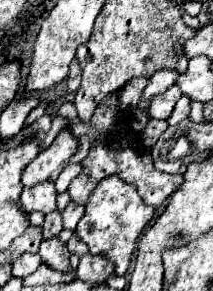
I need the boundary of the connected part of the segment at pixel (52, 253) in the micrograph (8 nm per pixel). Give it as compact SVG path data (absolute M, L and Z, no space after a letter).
M58 236L48 238L48 240L44 240L40 244L40 256L42 256L42 262L48 264L54 270L60 270L60 272L66 272L68 270L70 252L68 252L66 244L62 244L58 240Z

